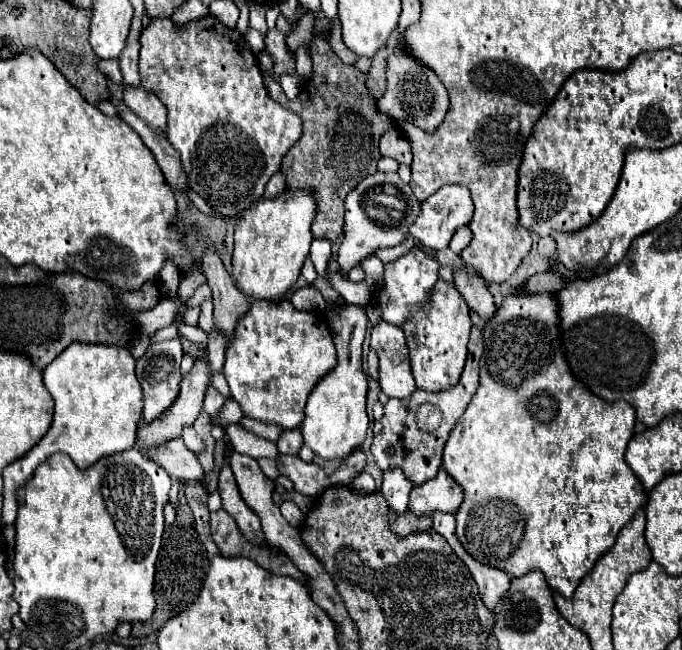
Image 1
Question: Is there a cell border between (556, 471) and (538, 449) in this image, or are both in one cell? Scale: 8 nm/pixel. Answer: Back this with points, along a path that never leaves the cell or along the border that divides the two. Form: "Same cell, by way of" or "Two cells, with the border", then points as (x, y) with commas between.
Same cell, by way of (542, 463)

